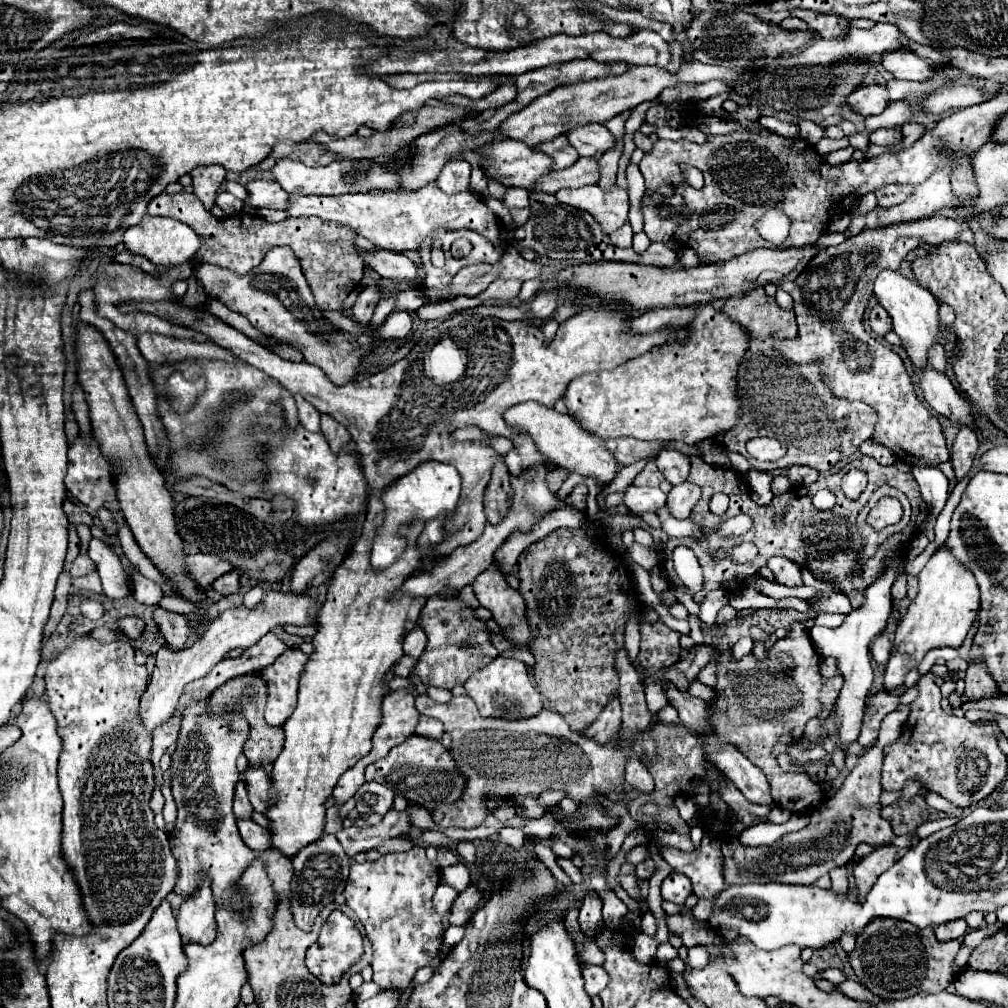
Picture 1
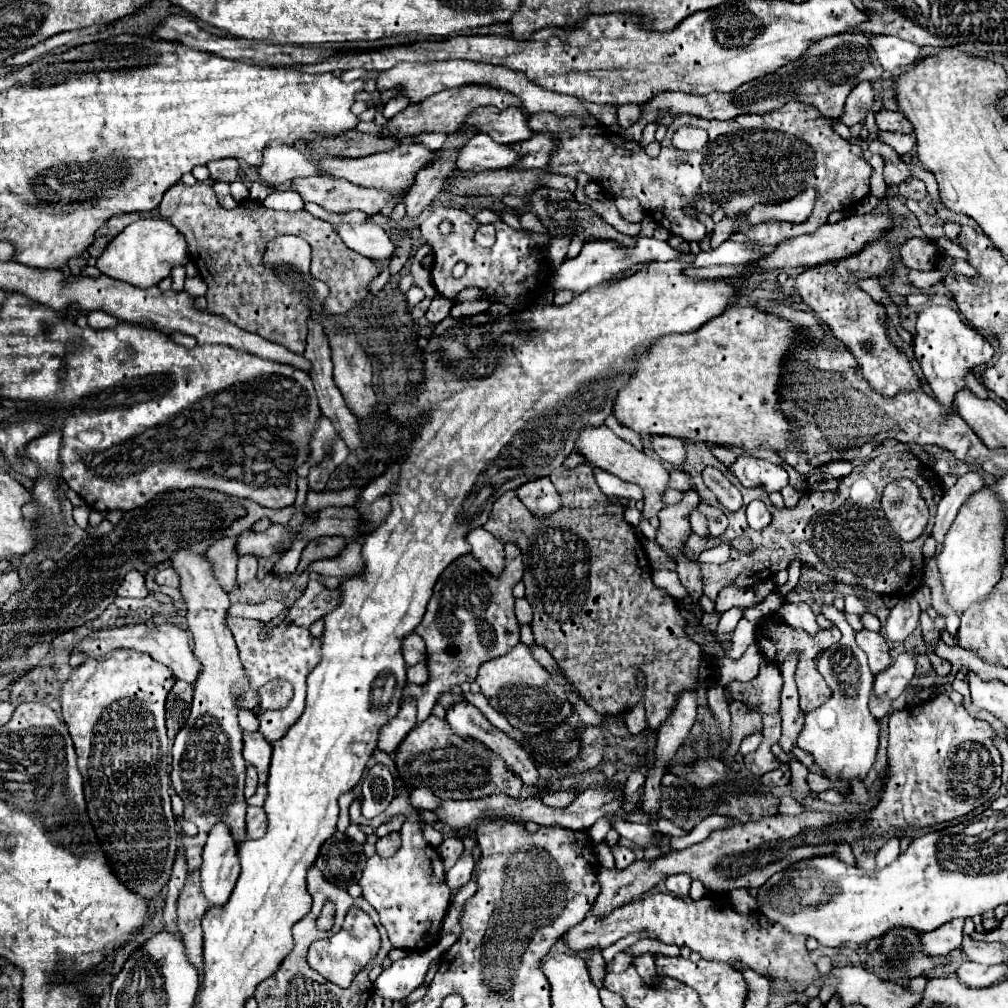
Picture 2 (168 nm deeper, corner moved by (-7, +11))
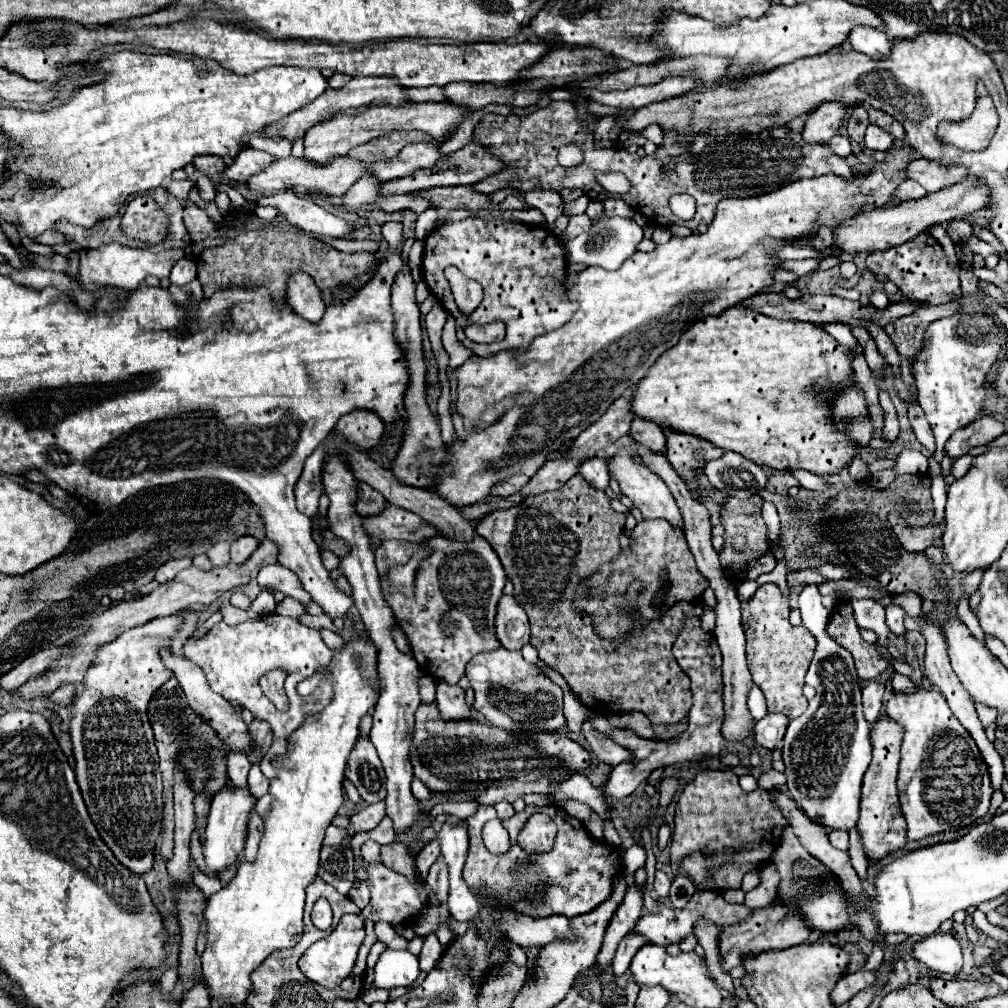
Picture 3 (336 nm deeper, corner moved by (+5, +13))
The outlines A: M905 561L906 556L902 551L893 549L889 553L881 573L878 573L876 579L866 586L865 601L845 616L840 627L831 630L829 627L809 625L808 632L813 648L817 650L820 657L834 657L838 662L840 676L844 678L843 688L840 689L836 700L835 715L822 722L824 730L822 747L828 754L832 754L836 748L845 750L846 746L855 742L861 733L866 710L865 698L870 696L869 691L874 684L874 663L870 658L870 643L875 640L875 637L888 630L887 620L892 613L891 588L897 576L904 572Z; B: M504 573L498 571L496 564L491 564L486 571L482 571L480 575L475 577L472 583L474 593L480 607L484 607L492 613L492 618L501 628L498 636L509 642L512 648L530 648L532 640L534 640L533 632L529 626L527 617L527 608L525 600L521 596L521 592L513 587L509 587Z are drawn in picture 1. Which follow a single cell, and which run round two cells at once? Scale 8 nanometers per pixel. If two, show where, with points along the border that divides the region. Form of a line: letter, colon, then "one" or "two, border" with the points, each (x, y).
A: one
B: one

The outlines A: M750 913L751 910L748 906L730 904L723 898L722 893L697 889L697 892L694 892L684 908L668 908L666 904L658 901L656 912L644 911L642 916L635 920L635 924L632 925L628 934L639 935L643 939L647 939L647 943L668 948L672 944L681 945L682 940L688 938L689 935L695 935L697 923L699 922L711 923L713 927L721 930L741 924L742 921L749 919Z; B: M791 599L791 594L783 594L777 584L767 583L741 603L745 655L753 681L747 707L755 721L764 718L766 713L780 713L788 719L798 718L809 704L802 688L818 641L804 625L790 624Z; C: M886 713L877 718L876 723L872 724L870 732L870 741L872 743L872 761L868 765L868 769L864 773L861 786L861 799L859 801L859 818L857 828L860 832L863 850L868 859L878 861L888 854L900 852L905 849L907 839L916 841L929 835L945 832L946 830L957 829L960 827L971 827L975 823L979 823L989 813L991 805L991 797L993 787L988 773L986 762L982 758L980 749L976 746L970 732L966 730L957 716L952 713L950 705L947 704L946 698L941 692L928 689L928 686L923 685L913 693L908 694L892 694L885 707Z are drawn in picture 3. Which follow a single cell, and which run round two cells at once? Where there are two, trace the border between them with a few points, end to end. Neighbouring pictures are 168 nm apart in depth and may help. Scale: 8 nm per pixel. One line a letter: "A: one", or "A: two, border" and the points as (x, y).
A: one
B: two, border (753, 683), (763, 693), (767, 712)
C: two, border (884, 715), (902, 728), (896, 790), (898, 806), (904, 821), (907, 838)

